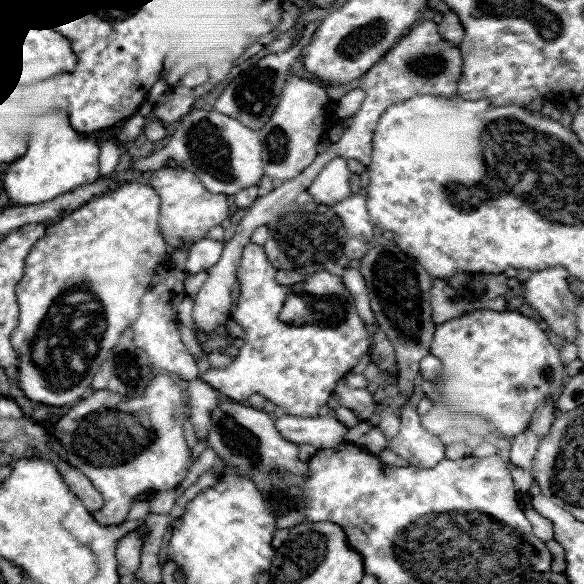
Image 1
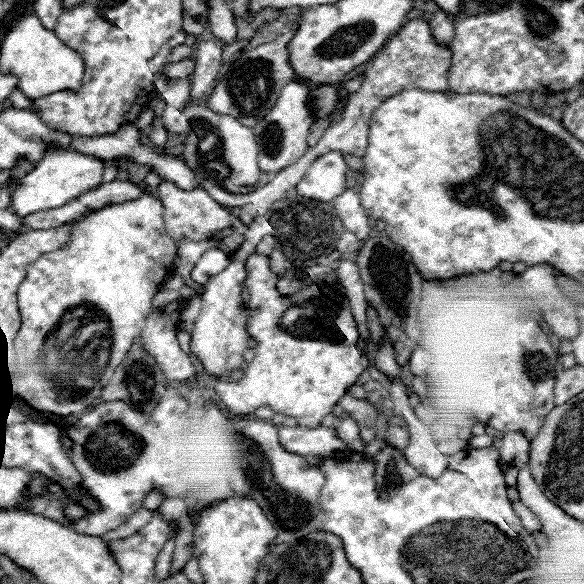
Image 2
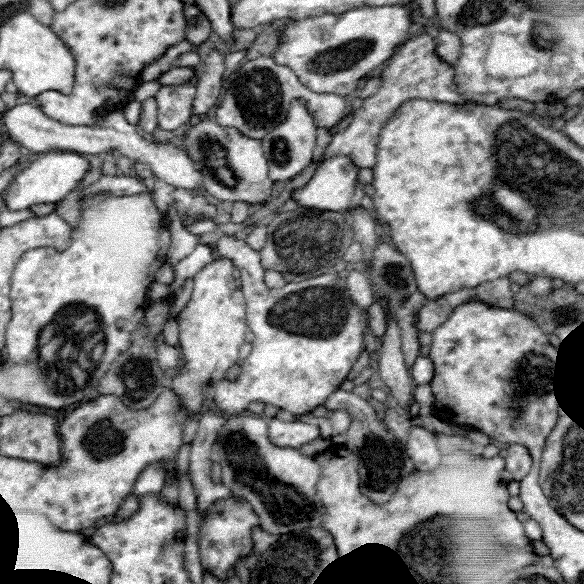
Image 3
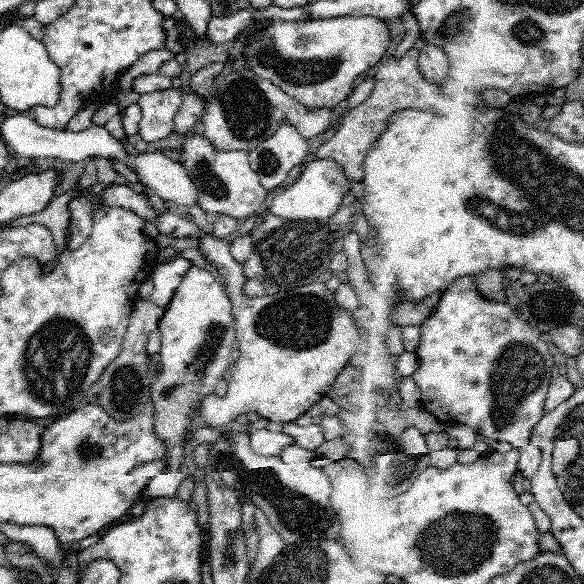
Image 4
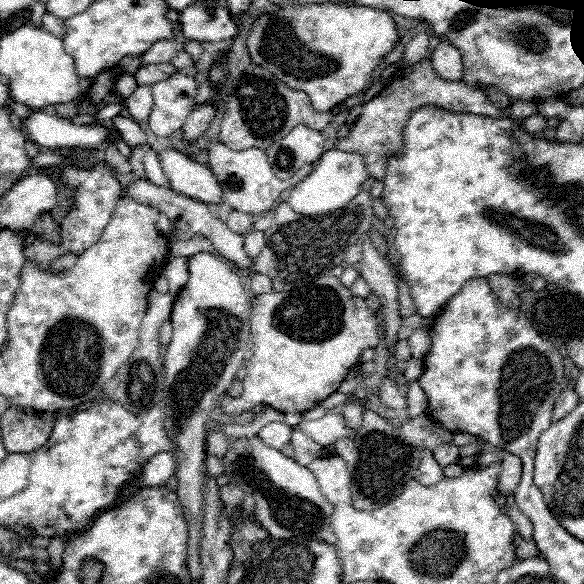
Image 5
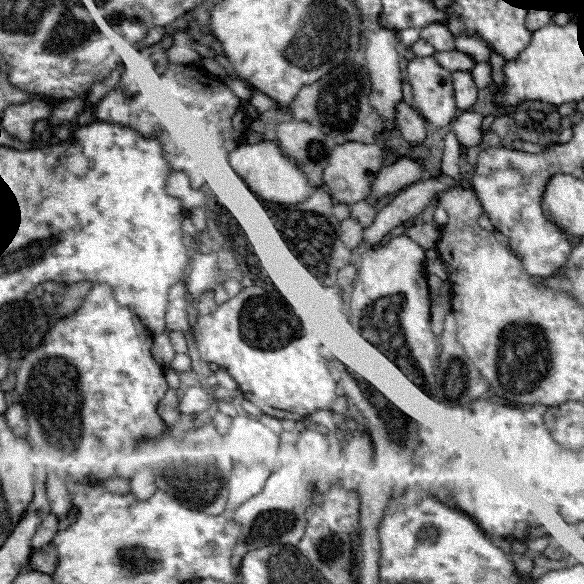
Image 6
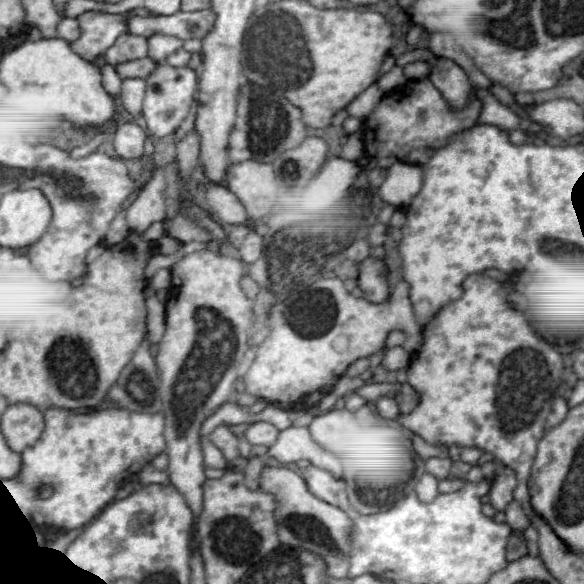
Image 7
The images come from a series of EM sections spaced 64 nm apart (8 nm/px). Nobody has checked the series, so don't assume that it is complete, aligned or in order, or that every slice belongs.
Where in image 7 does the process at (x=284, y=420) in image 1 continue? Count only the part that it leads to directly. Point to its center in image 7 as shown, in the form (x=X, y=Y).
(x=261, y=433)

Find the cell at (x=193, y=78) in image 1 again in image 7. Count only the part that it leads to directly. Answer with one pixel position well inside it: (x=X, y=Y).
(x=138, y=69)

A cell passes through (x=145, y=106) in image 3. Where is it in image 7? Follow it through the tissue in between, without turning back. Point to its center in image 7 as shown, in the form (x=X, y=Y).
(x=133, y=90)

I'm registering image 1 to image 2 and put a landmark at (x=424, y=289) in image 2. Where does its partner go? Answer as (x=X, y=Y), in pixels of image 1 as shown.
(x=431, y=297)

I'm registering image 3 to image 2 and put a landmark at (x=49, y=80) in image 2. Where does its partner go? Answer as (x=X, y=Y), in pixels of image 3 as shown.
(x=42, y=72)

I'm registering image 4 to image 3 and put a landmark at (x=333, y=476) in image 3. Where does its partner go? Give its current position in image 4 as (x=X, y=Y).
(x=344, y=483)

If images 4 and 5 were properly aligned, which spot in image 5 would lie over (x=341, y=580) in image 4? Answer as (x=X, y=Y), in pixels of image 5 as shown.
(x=328, y=573)

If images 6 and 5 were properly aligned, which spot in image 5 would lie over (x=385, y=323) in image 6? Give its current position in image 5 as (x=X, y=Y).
(x=214, y=332)

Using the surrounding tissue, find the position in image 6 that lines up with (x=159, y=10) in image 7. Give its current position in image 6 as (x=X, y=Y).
(x=442, y=0)

